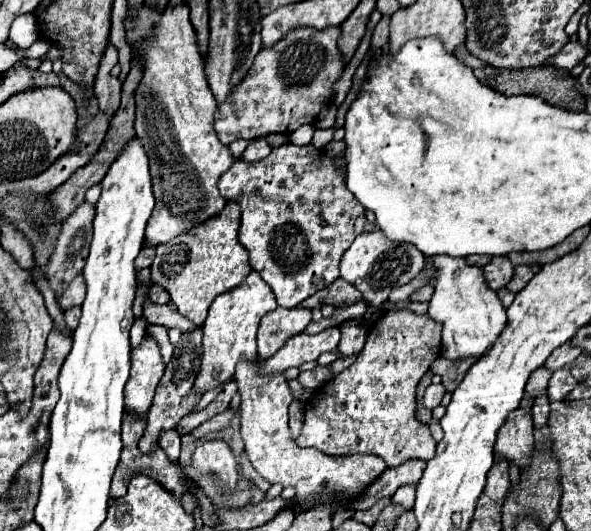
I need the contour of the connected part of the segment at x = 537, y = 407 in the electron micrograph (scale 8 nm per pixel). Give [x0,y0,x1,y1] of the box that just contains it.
[531,394,549,428]

